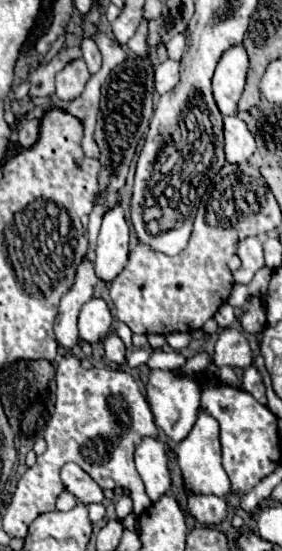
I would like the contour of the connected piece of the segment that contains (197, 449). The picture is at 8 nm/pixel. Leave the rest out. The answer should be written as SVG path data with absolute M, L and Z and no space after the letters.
M203 407L199 409L199 415L197 415L197 421L195 421L193 429L179 443L177 459L179 459L179 467L183 471L185 489L191 489L195 493L213 493L213 495L219 495L219 497L225 497L225 495L231 493L229 477L227 477L227 473L225 473L223 465L221 465L219 423L209 413L203 413Z

